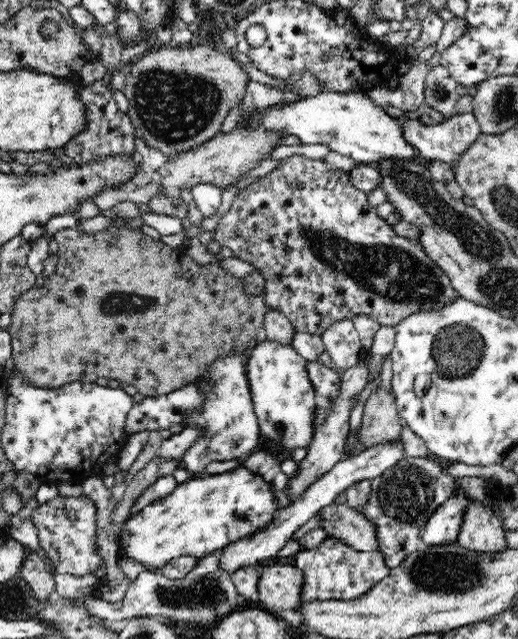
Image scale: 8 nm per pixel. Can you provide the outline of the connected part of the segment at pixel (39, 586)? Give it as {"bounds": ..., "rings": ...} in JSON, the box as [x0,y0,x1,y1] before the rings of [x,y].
{"bounds":[18,549,56,601],"rings":[[[33,549],[27,551],[27,560],[18,575],[31,586],[38,601],[47,601],[56,594],[53,576],[45,570],[45,562]]]}

